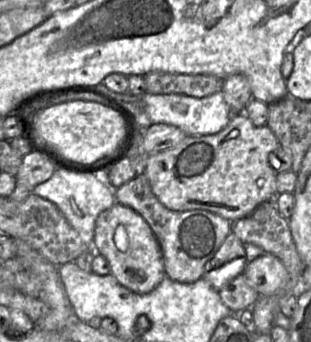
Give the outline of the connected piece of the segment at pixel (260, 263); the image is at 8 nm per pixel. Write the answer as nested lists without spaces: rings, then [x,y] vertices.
[[[264,253],[249,262],[243,272],[248,283],[260,296],[280,294],[286,287],[288,272],[282,261],[273,254]]]

